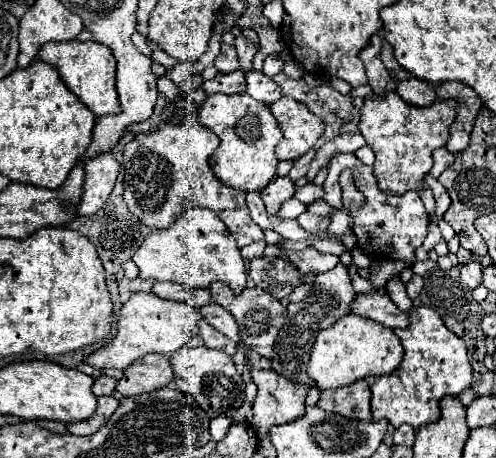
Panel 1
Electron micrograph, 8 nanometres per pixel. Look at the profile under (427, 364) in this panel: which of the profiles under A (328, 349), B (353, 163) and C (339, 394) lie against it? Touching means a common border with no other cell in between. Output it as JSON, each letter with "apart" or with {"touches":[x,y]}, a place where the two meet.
{"A":{"touches":[399,362]},"B":"apart","C":{"touches":[370,398]}}

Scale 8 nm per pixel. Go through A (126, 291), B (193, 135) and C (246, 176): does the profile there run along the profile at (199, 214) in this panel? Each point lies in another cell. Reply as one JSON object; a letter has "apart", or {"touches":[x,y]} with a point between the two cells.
{"A":{"touches":[147,278]},"B":{"touches":[210,210]},"C":"apart"}

